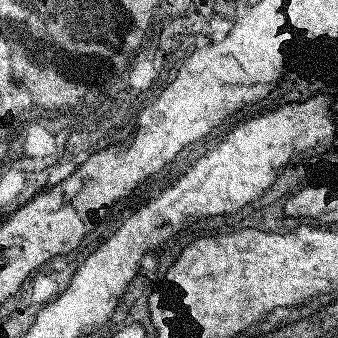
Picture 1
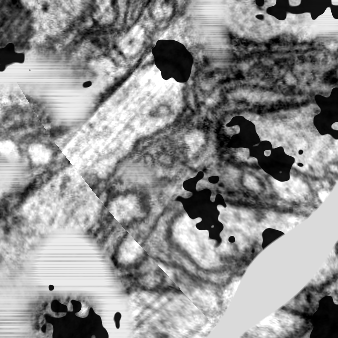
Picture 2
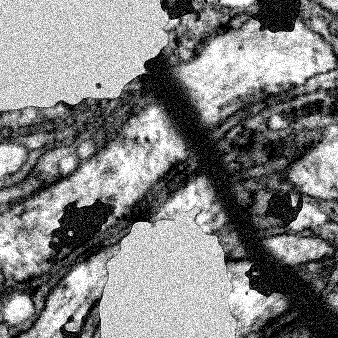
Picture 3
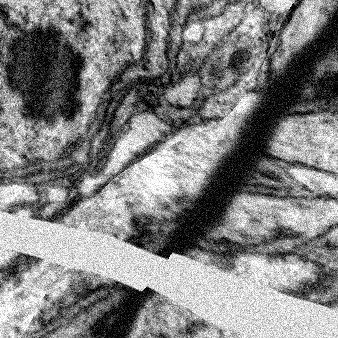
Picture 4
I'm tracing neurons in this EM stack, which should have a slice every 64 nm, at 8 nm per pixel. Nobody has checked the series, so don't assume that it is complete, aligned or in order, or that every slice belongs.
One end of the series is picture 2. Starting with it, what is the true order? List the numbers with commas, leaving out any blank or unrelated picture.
2, 4, 3, 1

